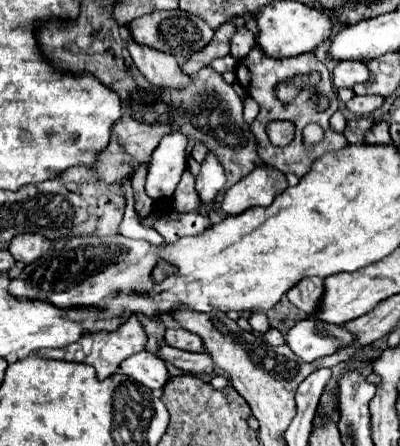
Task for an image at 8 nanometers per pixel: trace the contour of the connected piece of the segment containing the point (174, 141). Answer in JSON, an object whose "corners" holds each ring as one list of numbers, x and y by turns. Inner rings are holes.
{"corners":[[170,134,164,136,160,146,154,150,144,186,146,194,154,202,172,198,186,168,186,144,188,140,182,134]]}

